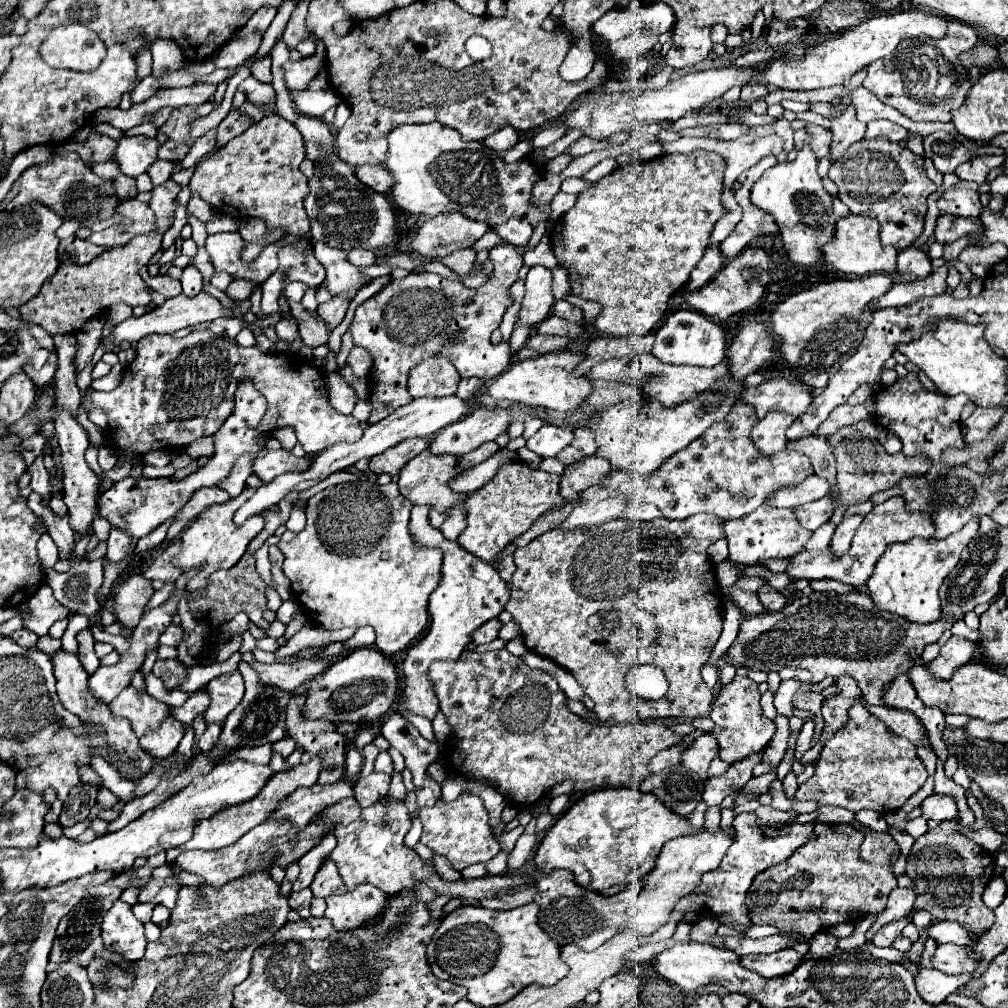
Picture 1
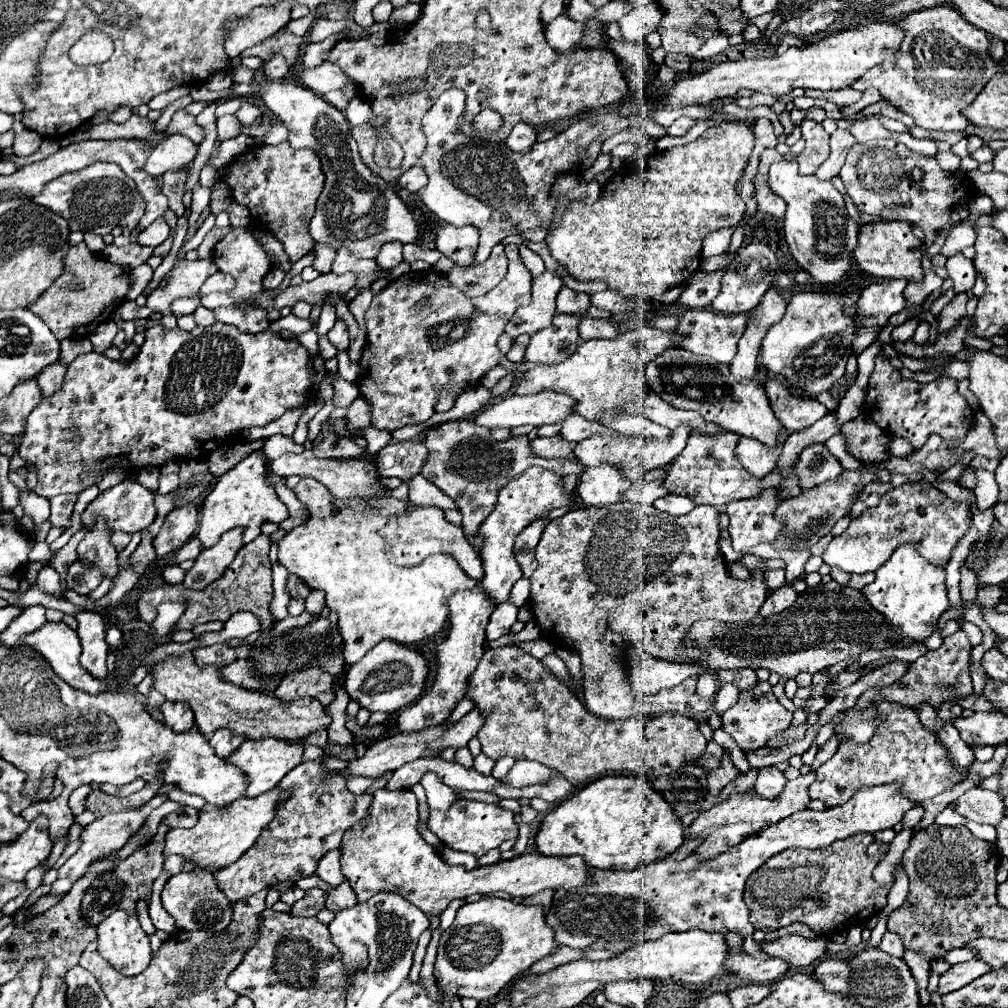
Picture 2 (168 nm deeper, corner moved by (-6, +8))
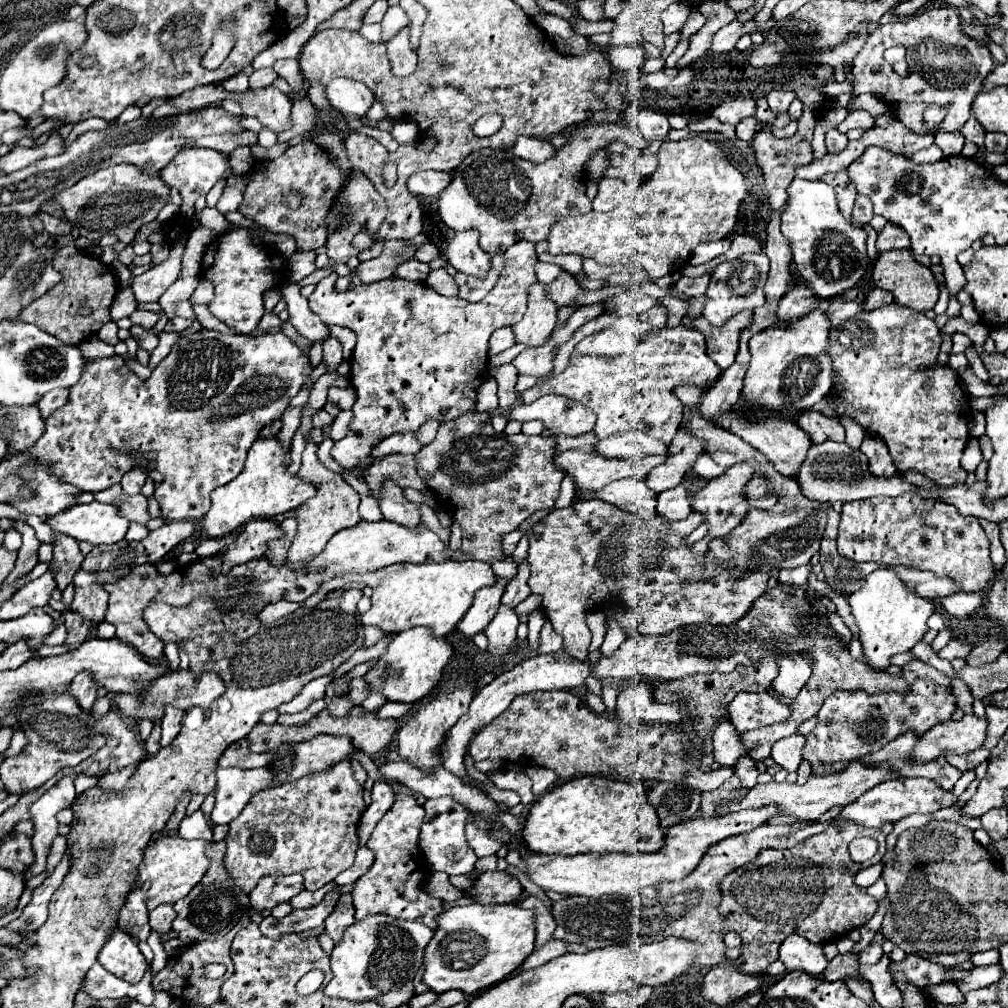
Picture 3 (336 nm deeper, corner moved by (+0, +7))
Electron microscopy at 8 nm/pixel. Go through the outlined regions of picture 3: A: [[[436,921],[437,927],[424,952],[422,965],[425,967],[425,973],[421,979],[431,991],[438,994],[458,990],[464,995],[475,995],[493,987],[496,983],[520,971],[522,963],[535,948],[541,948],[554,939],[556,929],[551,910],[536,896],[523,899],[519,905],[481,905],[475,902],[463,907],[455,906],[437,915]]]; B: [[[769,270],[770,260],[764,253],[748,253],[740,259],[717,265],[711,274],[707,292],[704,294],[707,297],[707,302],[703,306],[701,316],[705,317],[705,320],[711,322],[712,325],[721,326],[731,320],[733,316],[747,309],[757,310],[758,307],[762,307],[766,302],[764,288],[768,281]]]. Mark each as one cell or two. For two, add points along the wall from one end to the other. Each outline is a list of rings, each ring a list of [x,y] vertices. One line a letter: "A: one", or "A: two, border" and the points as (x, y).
A: two, border (518, 905), (532, 913), (536, 947)
B: one

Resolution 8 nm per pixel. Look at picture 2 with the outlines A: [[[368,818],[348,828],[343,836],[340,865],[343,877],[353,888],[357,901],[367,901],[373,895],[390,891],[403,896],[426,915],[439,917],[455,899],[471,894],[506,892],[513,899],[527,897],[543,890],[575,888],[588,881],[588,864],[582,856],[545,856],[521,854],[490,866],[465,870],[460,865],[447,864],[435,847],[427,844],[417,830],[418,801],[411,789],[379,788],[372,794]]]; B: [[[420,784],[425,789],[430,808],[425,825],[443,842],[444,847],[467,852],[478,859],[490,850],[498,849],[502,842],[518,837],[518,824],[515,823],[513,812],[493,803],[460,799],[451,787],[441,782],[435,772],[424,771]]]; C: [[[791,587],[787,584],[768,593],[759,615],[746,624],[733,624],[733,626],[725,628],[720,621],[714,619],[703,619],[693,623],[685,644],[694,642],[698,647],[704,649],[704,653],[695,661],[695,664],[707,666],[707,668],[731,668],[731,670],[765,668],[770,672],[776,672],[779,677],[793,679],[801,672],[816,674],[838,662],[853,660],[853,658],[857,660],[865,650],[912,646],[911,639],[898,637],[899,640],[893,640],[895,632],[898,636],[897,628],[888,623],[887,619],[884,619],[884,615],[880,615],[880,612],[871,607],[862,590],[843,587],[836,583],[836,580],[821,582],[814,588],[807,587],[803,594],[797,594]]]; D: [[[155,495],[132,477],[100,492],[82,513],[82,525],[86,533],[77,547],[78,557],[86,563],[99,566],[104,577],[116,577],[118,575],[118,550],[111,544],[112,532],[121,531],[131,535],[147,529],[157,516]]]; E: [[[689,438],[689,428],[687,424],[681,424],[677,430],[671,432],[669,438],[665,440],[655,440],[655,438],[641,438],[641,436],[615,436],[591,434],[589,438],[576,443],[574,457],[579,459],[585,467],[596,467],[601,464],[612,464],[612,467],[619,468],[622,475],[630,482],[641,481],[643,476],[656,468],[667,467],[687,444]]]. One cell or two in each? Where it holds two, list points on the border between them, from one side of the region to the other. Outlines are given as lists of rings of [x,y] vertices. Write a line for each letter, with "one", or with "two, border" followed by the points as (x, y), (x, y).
A: one
B: two, border (459, 798), (446, 810), (430, 809)
C: two, border (798, 594), (793, 603), (784, 609), (770, 615), (759, 615)
D: two, border (84, 527), (91, 525), (98, 516), (101, 516), (112, 531)
E: one

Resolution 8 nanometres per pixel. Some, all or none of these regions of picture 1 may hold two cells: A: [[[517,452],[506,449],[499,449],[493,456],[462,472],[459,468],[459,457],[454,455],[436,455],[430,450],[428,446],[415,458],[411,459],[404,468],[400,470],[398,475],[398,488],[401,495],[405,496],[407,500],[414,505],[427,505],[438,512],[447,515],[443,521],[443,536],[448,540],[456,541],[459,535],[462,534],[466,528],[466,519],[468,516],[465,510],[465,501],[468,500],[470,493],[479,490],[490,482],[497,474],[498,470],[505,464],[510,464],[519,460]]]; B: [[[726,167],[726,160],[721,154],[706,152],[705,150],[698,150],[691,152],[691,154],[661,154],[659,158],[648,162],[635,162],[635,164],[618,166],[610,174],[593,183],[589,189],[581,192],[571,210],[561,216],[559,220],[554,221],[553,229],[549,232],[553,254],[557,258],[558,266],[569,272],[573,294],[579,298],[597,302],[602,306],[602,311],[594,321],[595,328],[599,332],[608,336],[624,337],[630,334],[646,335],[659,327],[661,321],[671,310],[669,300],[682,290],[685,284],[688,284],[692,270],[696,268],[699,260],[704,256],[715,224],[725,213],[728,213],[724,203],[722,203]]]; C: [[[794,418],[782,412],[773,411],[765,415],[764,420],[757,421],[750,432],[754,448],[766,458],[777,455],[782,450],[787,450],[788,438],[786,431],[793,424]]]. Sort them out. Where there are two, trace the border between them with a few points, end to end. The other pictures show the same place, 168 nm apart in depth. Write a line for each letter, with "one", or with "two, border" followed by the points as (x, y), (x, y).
A: two, border (462, 473), (454, 477), (449, 482), (449, 486), (453, 490), (469, 493)
B: one
C: one

